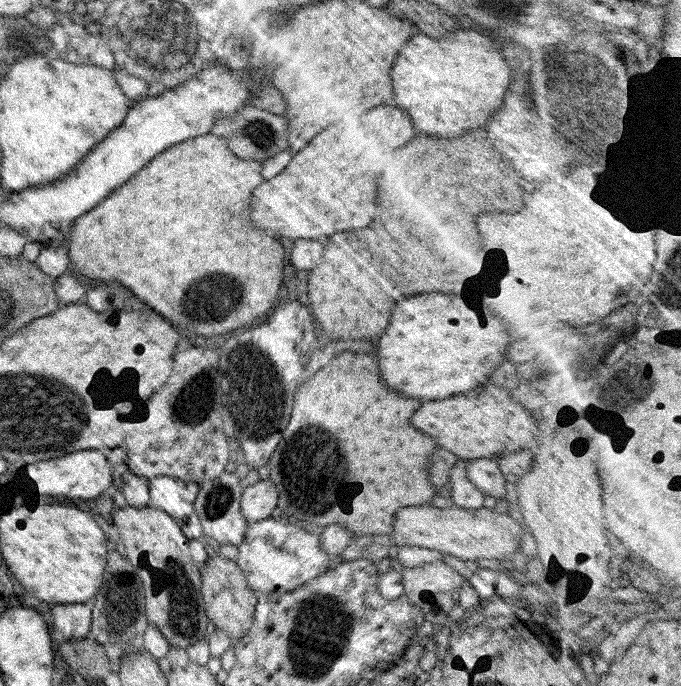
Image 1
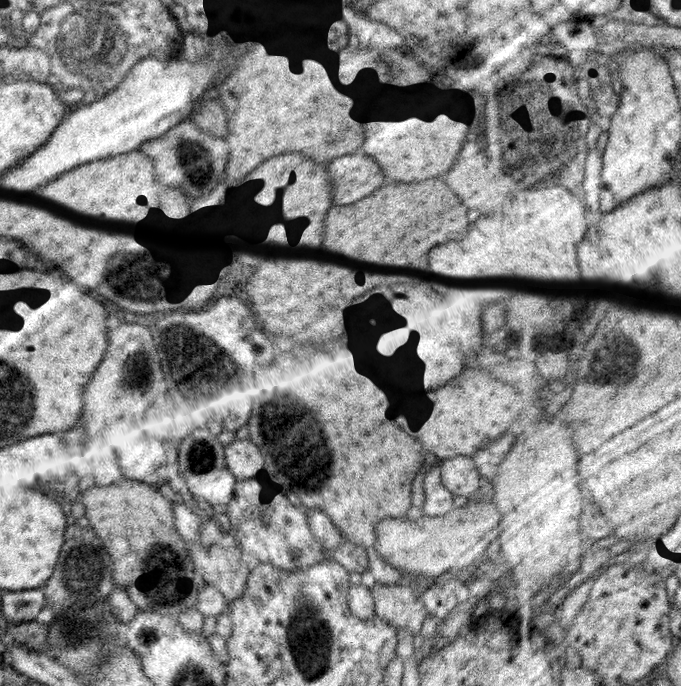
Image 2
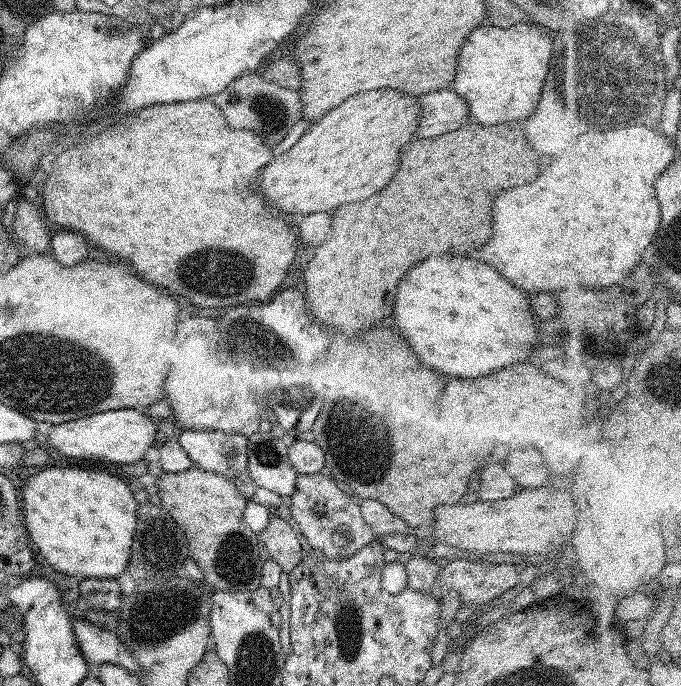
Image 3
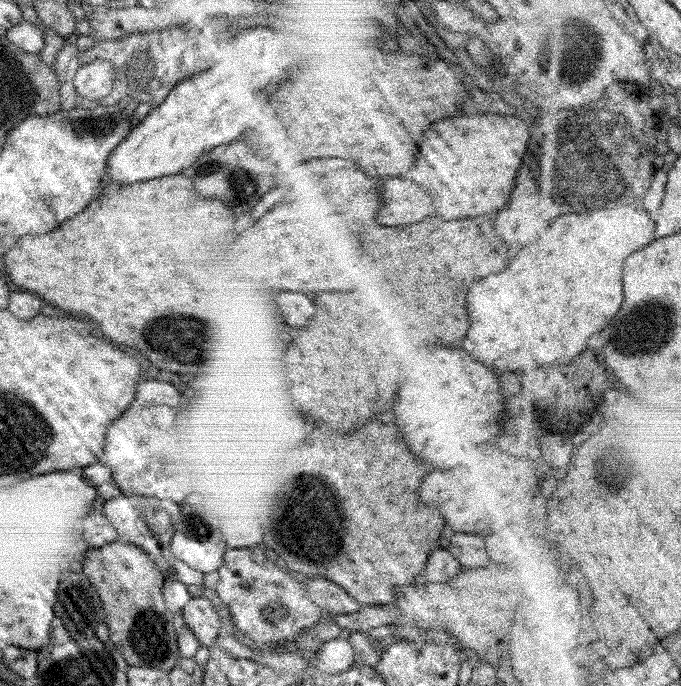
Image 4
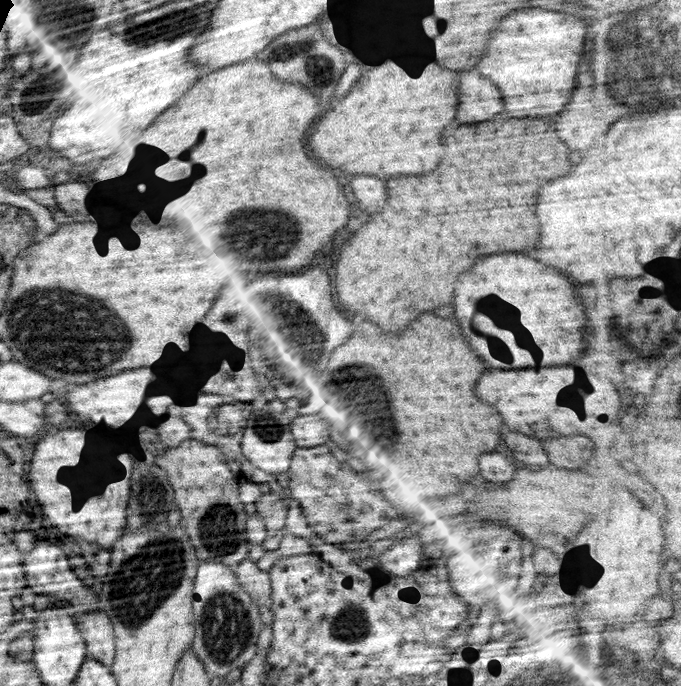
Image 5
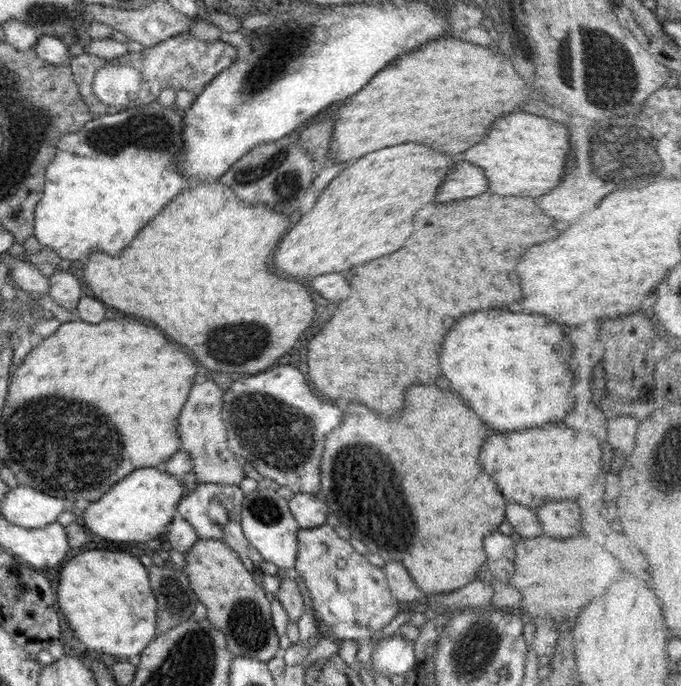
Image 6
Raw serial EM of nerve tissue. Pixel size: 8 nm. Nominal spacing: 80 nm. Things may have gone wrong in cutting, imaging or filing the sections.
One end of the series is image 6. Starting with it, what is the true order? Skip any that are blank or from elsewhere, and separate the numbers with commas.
6, 5, 4, 3, 2, 1

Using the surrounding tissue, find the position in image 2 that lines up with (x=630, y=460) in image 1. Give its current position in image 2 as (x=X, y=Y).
(x=628, y=426)

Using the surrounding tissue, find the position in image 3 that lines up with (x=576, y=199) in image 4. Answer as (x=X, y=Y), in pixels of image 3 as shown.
(x=599, y=117)

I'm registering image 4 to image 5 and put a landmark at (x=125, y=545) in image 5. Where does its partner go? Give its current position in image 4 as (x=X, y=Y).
(x=51, y=648)

